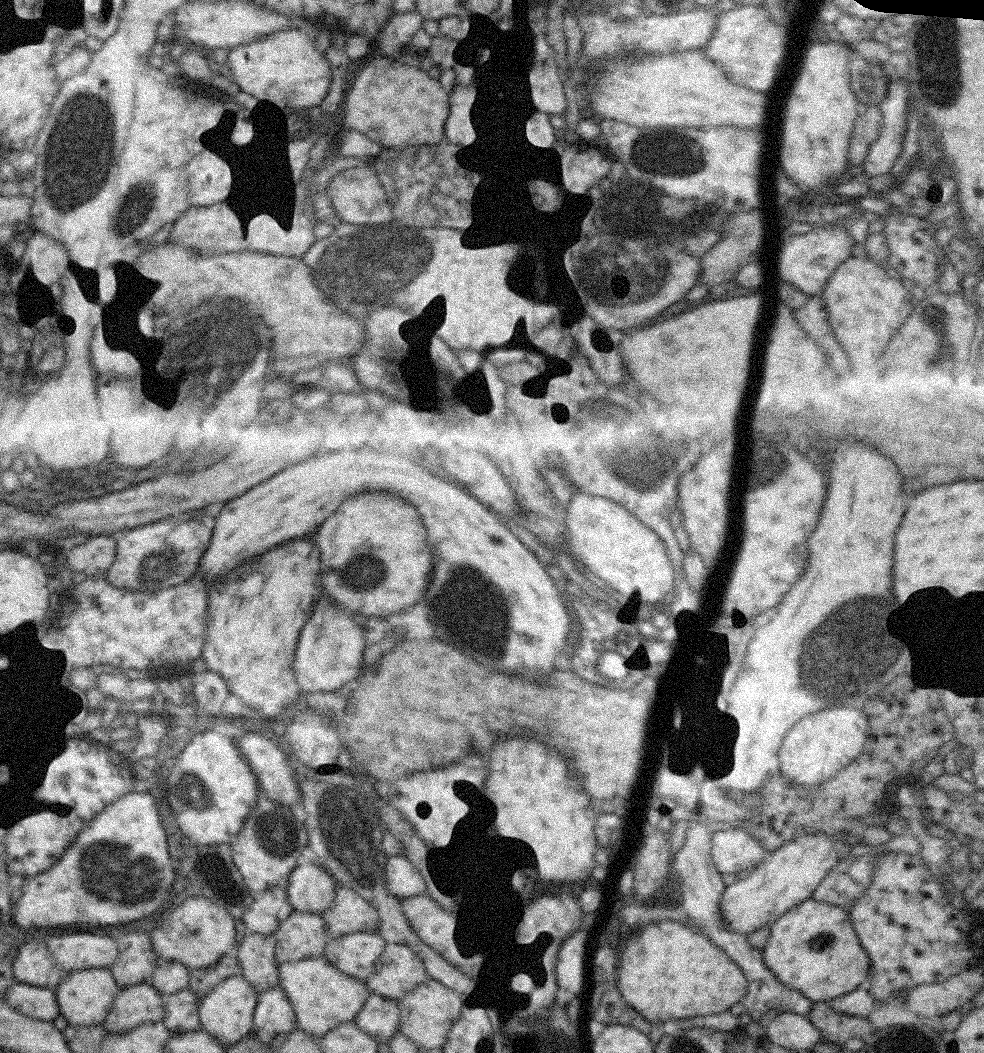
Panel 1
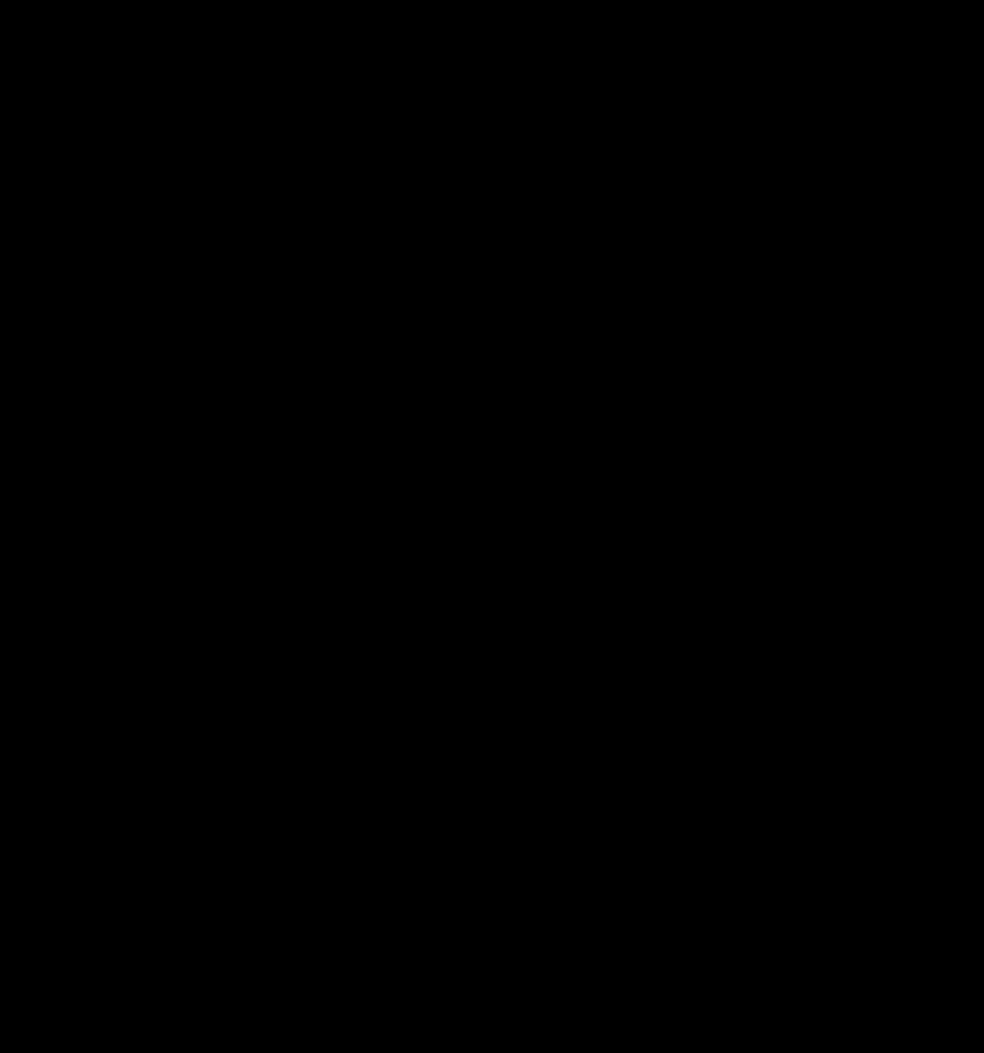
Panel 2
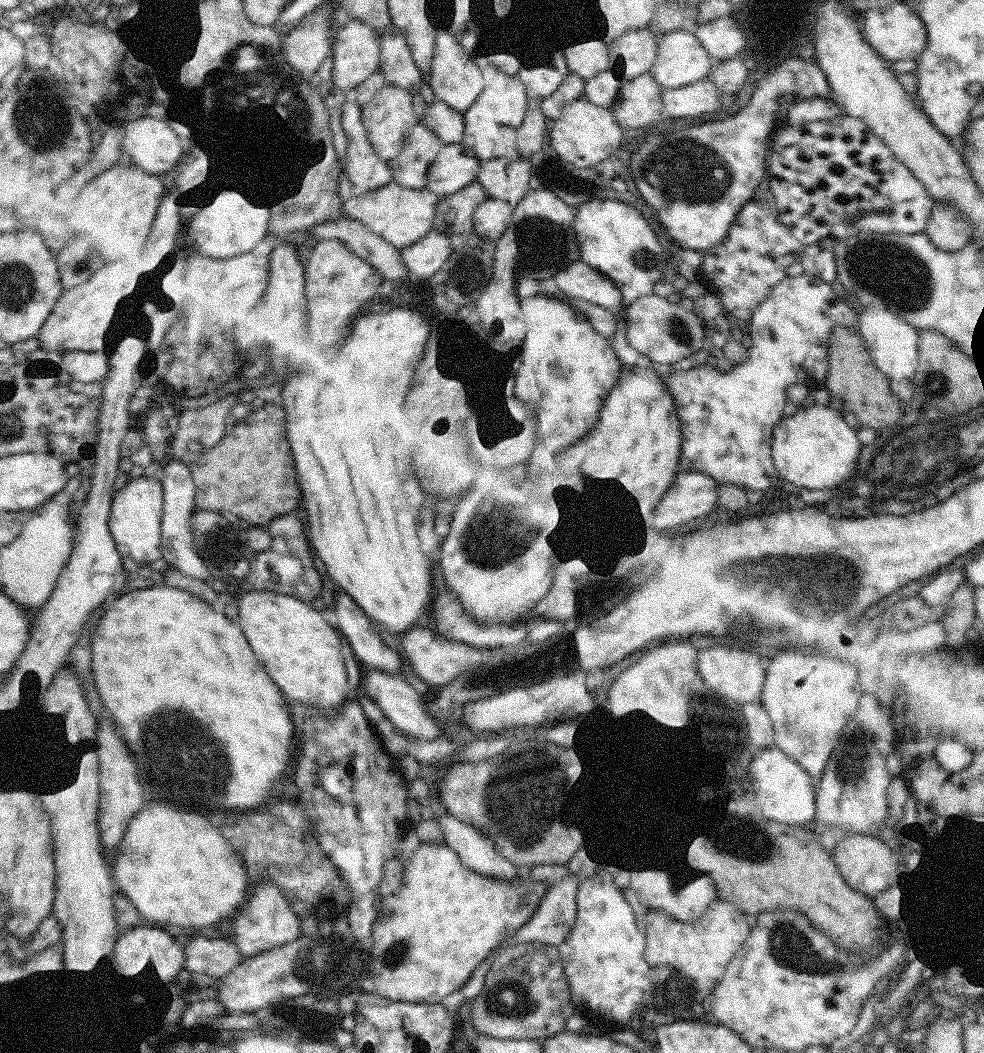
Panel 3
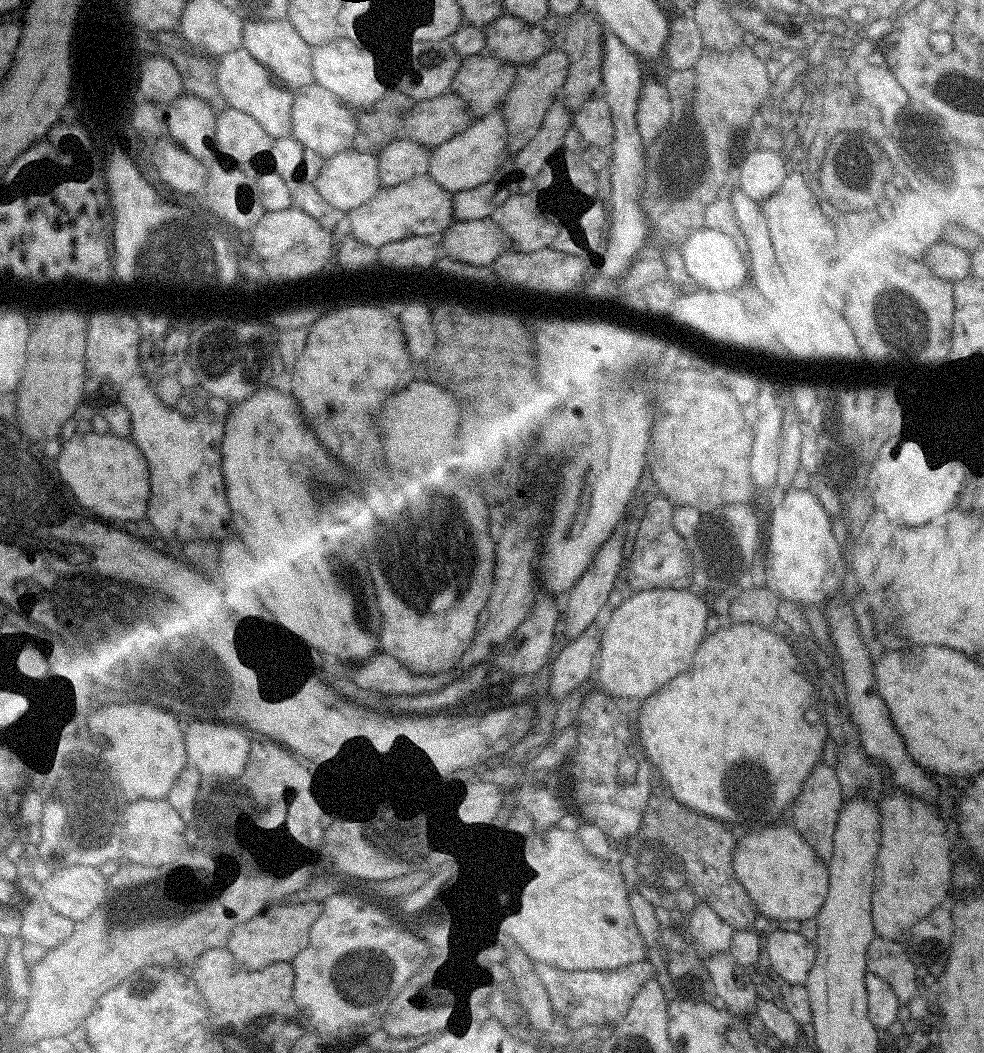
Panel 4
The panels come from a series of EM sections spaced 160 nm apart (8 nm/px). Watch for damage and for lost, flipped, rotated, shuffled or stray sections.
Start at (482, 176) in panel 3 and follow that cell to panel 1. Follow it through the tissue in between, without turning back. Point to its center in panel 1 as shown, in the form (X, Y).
(303, 935)

